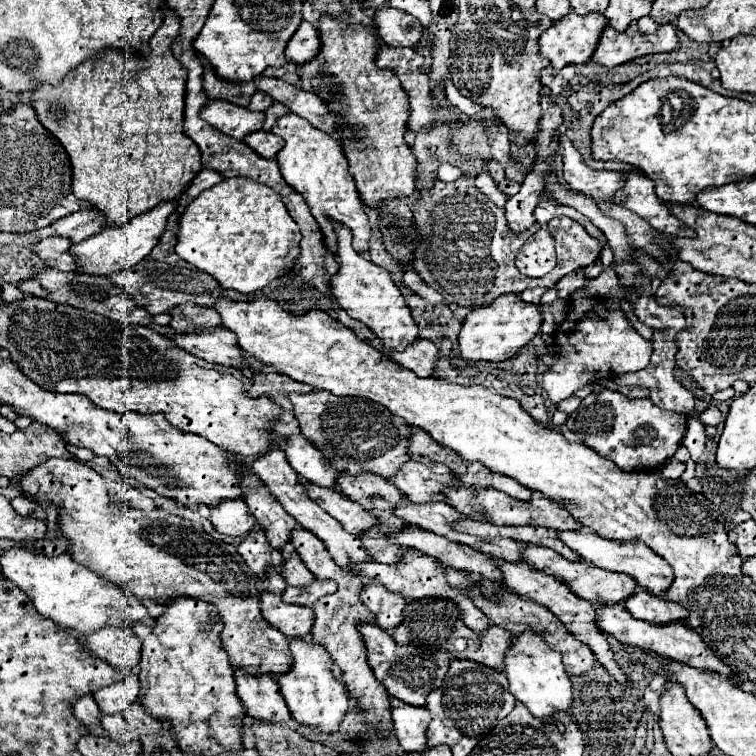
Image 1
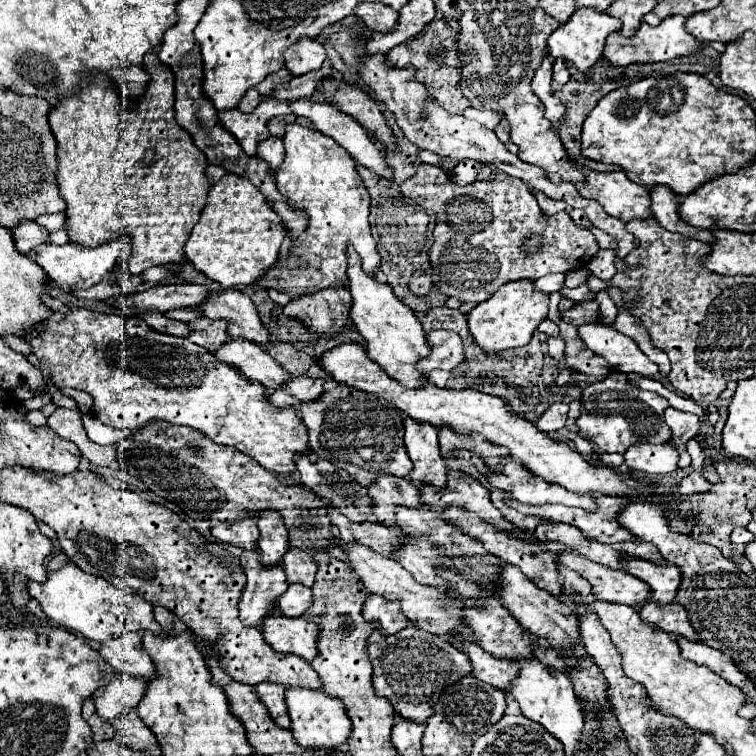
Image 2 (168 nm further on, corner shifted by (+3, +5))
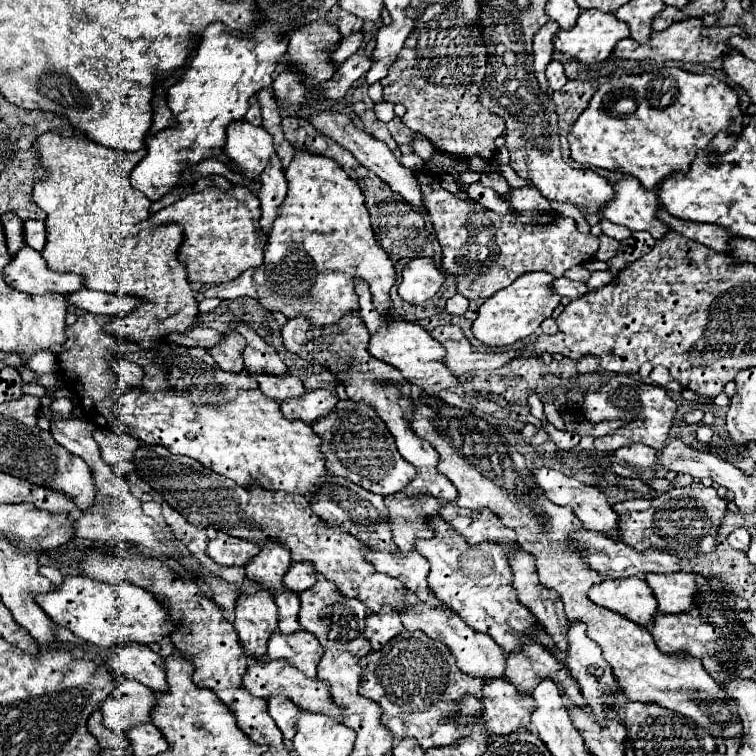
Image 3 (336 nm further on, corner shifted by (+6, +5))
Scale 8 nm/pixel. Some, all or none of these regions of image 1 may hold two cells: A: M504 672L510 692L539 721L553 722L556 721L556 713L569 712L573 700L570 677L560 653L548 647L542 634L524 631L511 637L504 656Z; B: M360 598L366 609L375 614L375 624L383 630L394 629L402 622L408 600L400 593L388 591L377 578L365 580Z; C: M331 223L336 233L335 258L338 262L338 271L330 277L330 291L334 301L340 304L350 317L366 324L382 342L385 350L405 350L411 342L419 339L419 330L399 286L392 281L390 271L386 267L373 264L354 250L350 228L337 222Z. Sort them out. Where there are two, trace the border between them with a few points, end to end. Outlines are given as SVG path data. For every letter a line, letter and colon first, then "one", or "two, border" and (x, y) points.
A: one
B: one
C: one

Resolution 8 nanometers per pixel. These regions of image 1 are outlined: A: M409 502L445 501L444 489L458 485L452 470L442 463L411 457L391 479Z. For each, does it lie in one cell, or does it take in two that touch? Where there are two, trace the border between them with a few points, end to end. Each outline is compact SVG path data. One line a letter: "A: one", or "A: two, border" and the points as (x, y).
A: one

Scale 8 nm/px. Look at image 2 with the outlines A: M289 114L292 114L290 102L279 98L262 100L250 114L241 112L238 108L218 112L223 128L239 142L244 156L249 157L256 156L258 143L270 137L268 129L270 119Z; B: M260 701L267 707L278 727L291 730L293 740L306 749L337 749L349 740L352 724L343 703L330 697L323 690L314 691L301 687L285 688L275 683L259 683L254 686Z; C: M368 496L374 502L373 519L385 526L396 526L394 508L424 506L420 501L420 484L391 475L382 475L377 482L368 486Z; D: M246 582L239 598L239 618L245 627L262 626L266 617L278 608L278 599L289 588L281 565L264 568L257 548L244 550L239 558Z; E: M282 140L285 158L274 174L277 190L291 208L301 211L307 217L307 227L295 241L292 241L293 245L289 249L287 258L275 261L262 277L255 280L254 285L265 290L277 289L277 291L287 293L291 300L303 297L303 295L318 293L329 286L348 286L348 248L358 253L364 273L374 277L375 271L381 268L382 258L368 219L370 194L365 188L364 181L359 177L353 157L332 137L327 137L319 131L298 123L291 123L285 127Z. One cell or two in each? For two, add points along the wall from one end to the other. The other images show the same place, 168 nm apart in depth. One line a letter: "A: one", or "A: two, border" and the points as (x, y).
A: one
B: two, border (286, 688), (285, 704), (291, 729)
C: one
D: one
E: one

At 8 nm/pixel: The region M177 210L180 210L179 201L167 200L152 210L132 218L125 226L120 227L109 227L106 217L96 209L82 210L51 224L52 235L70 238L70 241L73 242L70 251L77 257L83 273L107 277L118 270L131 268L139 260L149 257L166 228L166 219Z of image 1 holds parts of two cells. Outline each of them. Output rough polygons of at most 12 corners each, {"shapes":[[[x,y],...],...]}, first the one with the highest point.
{"shapes":[[[161,202],[73,243],[81,271],[107,277],[149,257],[180,210]],[[96,209],[51,224],[53,236],[83,242],[105,226]]]}

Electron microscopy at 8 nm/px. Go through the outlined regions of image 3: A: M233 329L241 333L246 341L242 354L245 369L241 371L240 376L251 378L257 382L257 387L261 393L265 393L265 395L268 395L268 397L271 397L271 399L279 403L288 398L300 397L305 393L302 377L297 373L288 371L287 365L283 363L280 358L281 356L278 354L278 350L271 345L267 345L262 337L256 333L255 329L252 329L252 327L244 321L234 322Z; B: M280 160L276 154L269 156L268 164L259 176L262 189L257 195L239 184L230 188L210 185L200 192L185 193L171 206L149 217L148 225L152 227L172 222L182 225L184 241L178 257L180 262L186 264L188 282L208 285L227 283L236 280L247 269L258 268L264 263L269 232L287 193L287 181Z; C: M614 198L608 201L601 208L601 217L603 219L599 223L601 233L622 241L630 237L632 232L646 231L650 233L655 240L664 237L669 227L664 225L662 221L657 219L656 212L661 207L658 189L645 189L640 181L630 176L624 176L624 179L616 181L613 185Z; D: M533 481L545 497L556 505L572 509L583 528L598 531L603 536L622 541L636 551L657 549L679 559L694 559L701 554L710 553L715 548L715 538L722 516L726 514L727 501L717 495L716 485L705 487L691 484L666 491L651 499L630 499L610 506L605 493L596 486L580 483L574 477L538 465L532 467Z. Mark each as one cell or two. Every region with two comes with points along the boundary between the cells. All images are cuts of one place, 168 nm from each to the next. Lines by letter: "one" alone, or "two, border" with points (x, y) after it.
A: two, border (245, 369), (274, 373), (287, 371)
B: two, border (257, 195), (260, 204), (258, 225), (268, 234)
C: two, border (603, 218), (621, 224), (631, 232)
D: two, border (613, 507), (617, 515), (616, 538)

